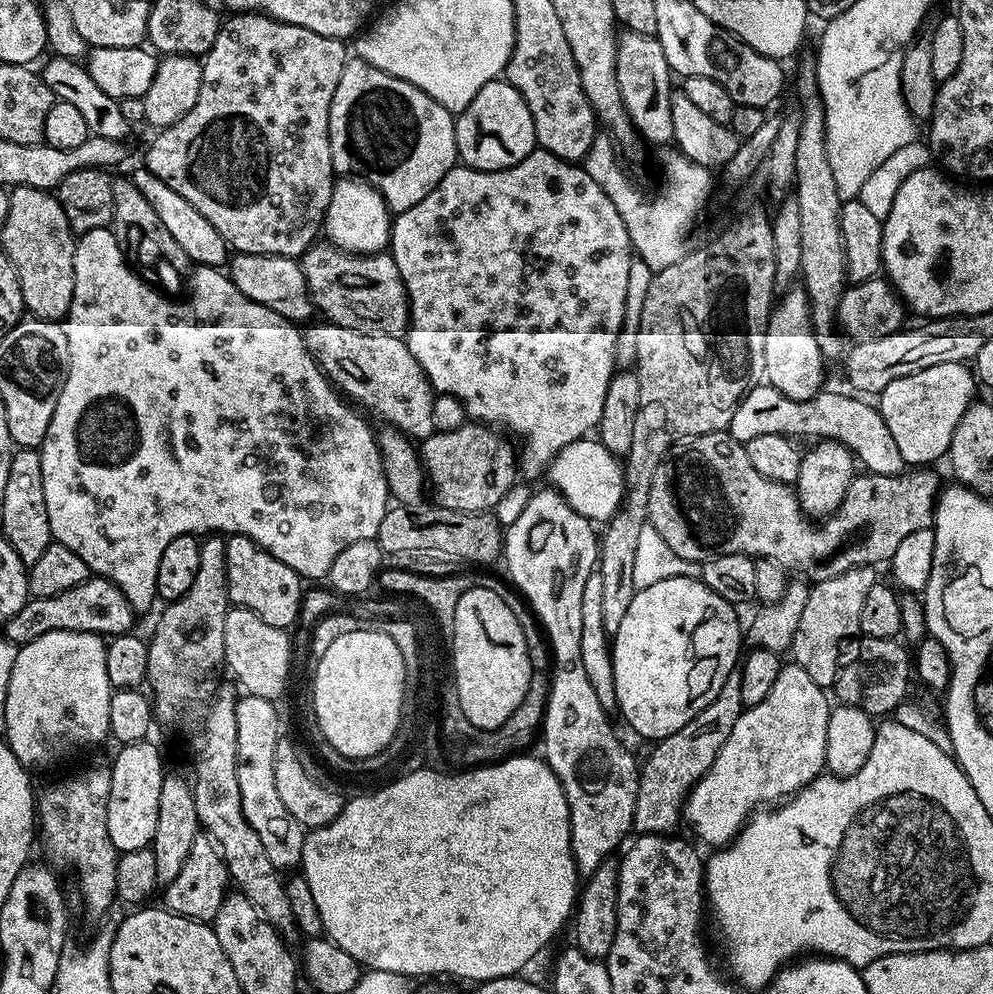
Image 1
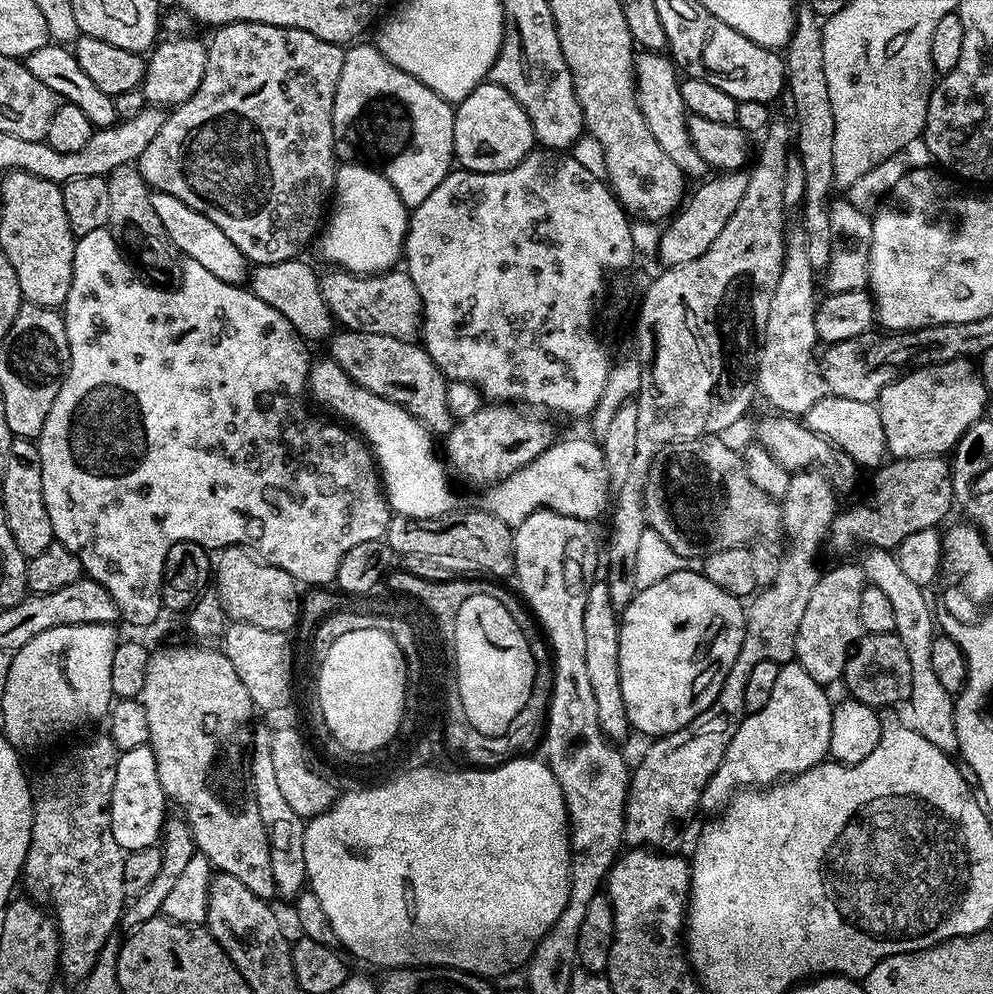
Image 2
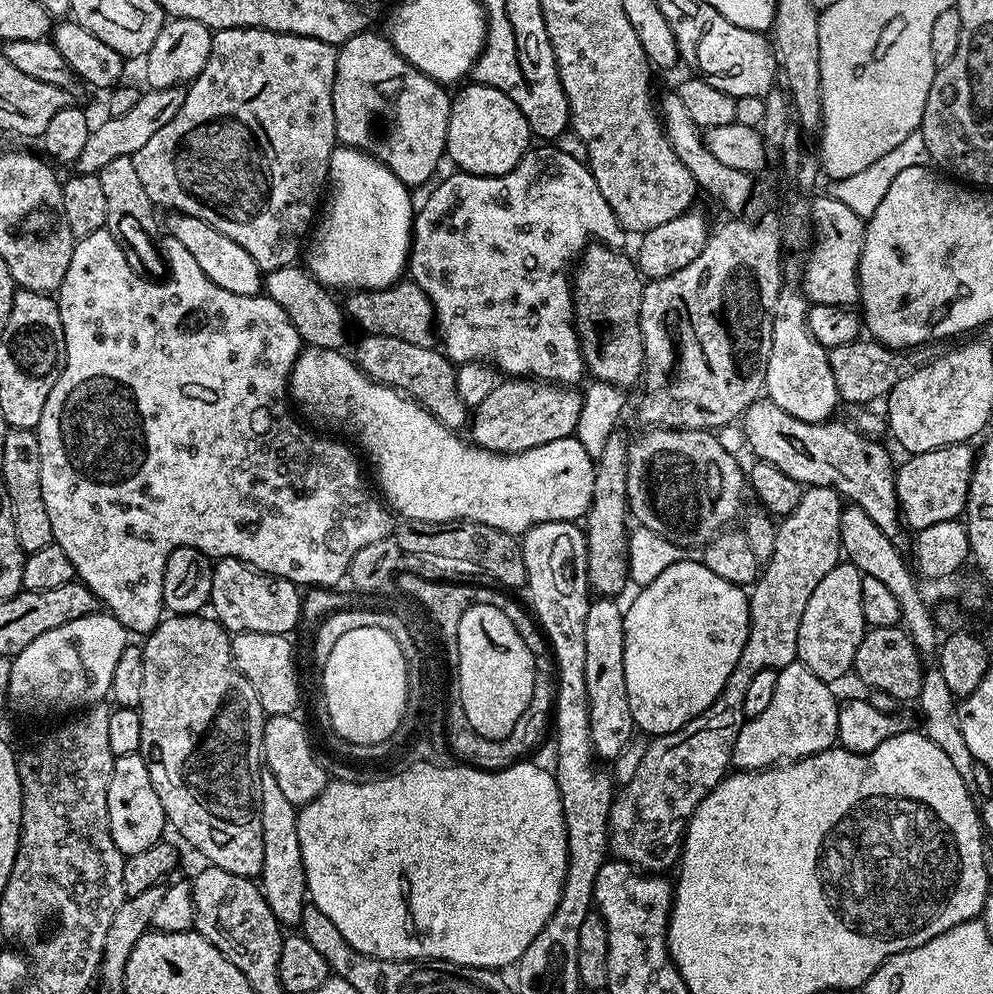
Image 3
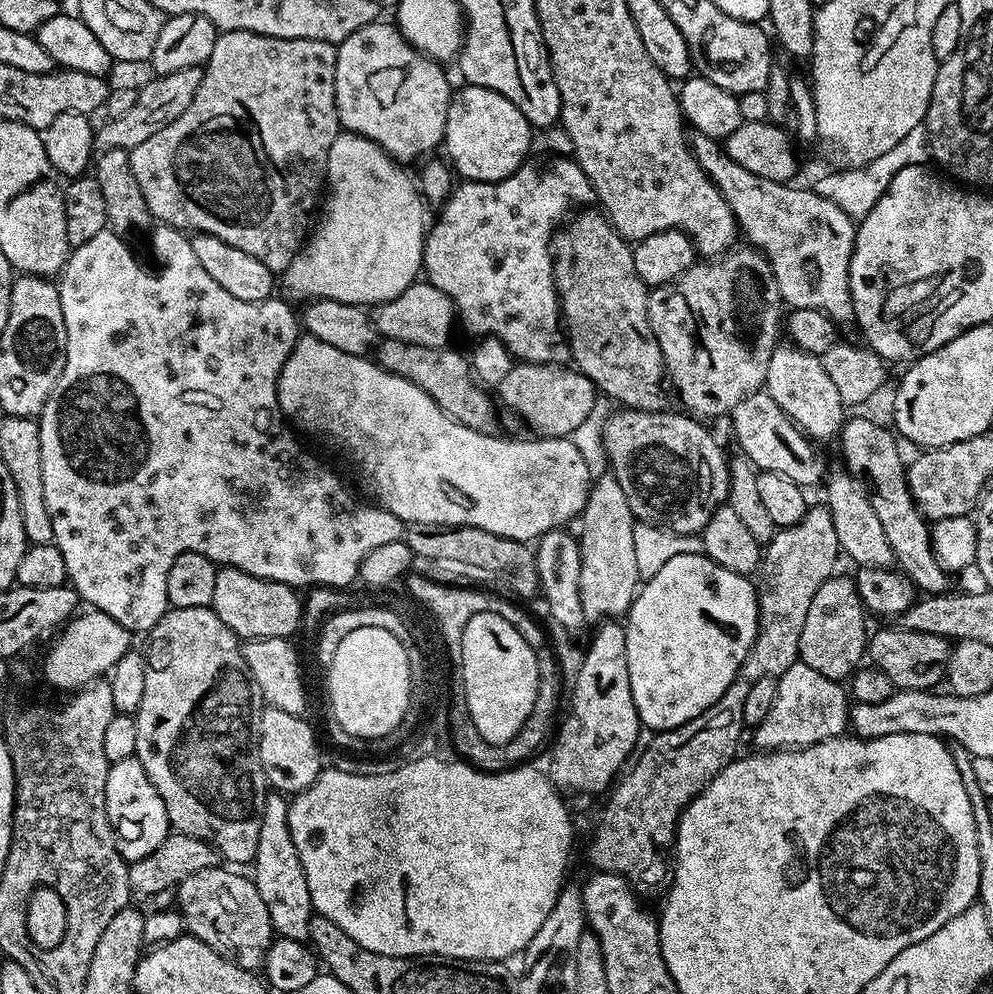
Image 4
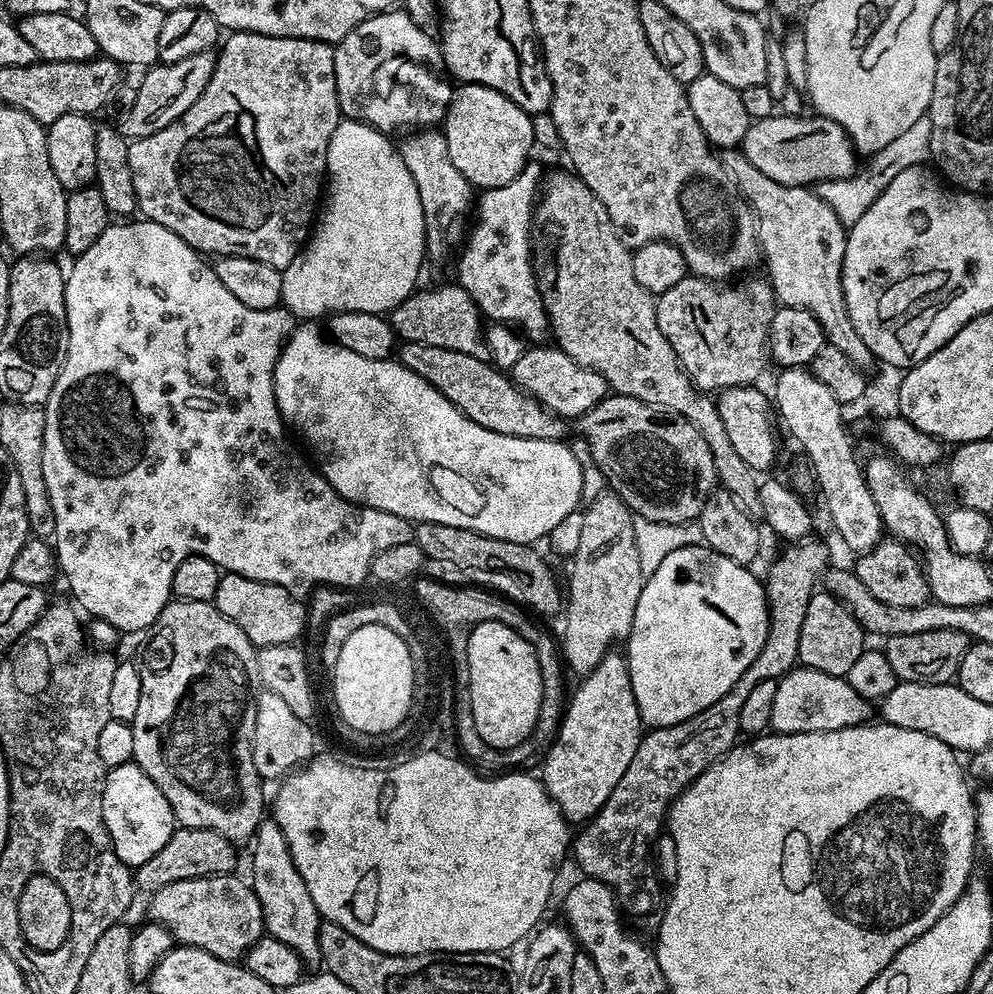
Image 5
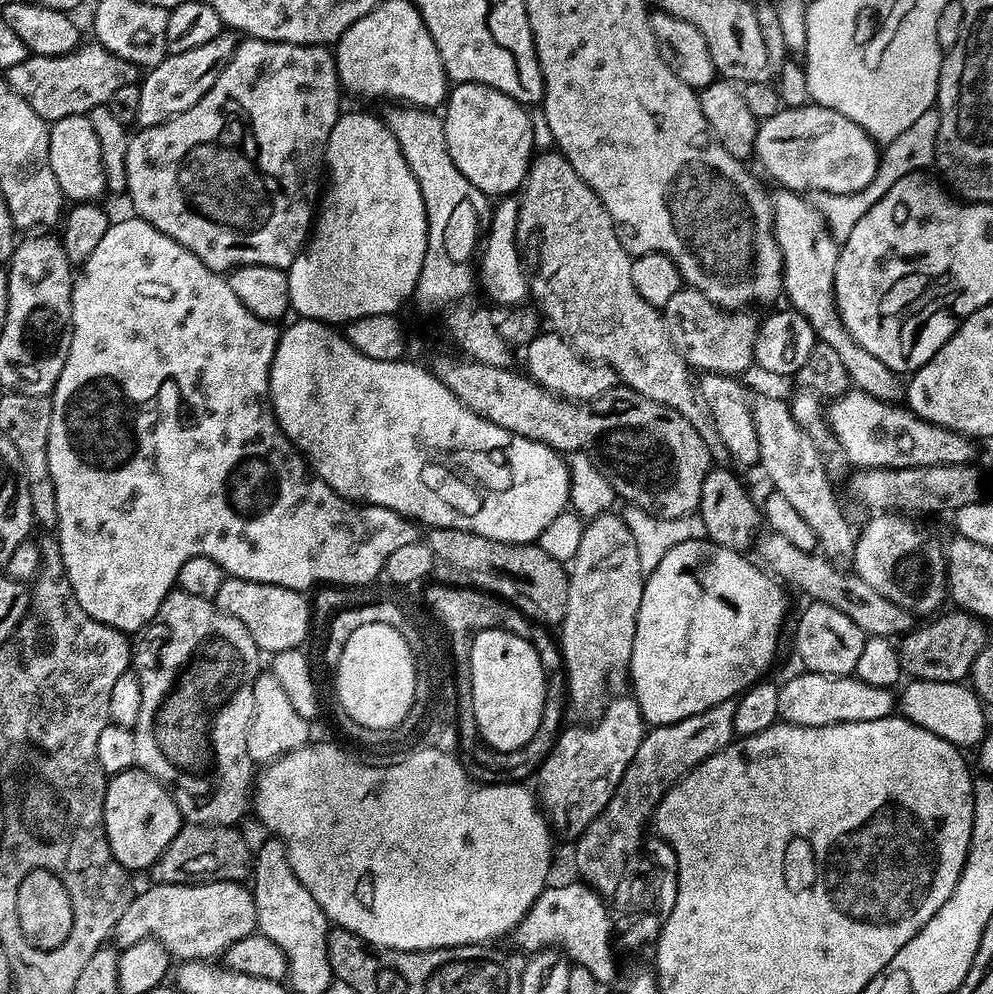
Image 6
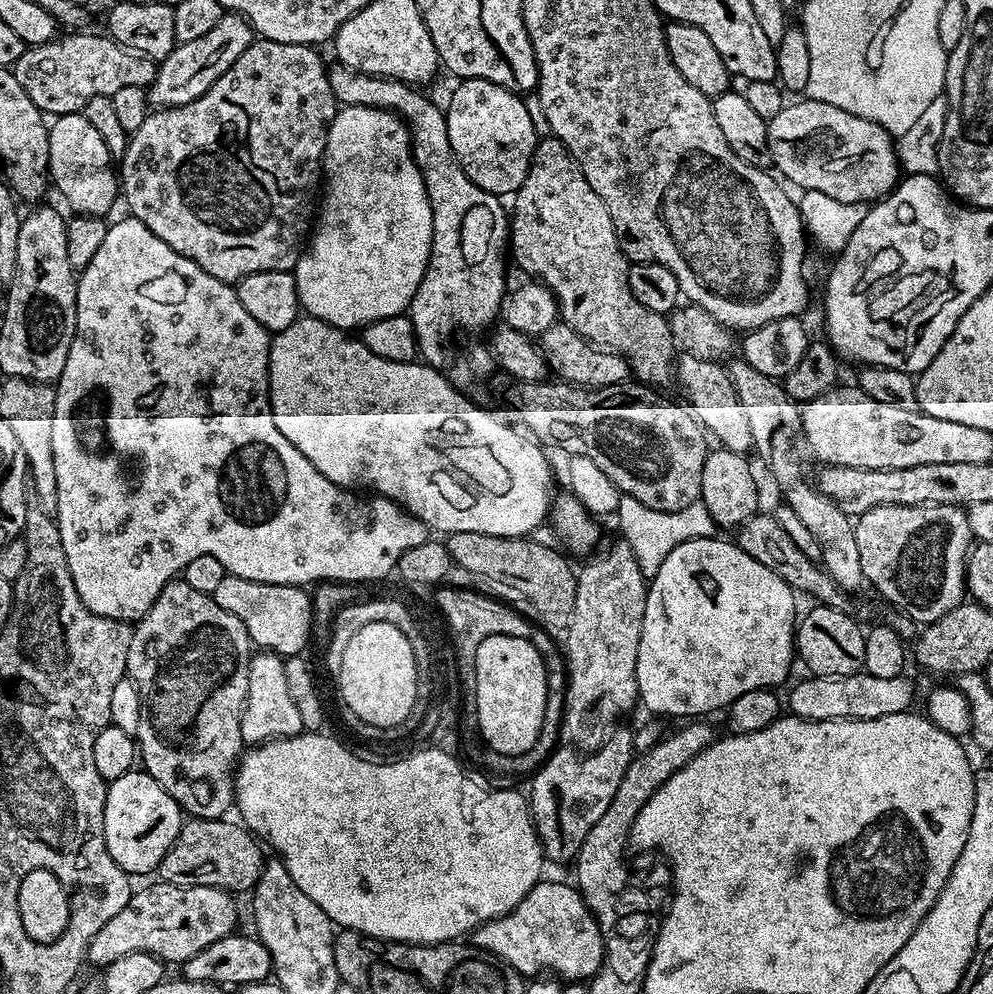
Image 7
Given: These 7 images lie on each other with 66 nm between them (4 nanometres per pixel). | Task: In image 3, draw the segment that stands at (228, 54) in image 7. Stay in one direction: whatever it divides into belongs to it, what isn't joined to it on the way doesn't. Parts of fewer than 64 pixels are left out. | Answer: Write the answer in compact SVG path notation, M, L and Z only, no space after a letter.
M183 87L154 88L140 96L133 110L121 116L104 118L97 128L95 125L89 131L86 146L82 146L82 154L74 162L75 171L80 174L98 174L116 158L132 157L135 152L142 150L146 142L150 142L150 138L154 138L154 134L158 134L158 130L162 130L162 126L166 126L174 114L178 114L178 110L182 110L184 93Z

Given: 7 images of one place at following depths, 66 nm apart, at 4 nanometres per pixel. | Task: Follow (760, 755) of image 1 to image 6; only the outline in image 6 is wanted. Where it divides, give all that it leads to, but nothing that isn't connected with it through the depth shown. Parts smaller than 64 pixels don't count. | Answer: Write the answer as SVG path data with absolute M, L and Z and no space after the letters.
M800 670L797 676L779 685L778 710L785 724L798 726L830 726L850 722L874 722L893 715L898 708L898 696L893 689L870 686L857 676L831 676Z

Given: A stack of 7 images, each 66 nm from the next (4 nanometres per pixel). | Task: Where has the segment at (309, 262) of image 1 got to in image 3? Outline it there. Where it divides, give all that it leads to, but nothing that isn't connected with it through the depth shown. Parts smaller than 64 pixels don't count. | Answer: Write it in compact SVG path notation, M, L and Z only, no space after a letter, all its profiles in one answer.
M397 282L390 288L379 290L356 290L346 300L346 316L353 325L356 324L365 333L374 336L402 338L402 342L414 342L414 346L433 347L438 340L434 327L436 314L432 311L432 300L416 284Z

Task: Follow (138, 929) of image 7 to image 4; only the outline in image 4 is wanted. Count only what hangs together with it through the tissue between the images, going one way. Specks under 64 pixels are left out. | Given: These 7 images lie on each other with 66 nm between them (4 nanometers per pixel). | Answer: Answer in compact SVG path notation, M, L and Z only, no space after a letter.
M217 866L190 874L174 889L175 907L184 919L187 935L197 936L202 942L206 942L206 946L210 946L210 950L222 954L222 958L242 966L247 972L256 972L263 965L264 955L270 950L274 939L270 913L266 911L266 902L262 902L262 894L258 894L255 880L247 875L239 876L236 872L239 871L228 866Z

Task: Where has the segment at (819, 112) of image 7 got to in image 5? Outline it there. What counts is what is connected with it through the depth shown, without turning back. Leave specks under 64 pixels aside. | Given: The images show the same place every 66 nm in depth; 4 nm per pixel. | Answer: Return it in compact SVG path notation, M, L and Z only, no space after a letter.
M773 114L764 120L753 120L746 130L742 151L750 163L758 166L762 174L766 174L766 178L774 178L774 182L782 182L786 186L815 186L820 180L837 180L851 176L858 168L856 165L858 153L852 147L852 139L846 134L846 130L838 126L838 122L819 114L803 116Z

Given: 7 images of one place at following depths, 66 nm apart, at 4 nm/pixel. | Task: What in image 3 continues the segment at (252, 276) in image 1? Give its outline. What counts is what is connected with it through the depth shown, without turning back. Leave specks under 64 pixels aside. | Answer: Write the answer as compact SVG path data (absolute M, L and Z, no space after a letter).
M300 266L279 268L267 273L262 280L263 291L282 310L286 310L286 318L294 322L294 330L298 330L301 341L309 348L341 351L348 340L349 321L345 309L335 300L333 293L325 285L318 283L311 272Z

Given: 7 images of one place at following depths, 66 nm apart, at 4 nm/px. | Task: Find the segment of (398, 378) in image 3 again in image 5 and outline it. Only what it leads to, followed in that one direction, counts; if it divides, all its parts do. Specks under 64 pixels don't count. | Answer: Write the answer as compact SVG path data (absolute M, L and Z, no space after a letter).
M401 343L398 359L414 374L426 378L434 390L441 392L448 401L466 418L494 430L494 434L506 434L514 438L534 438L535 440L558 440L565 434L565 421L542 407L533 396L517 388L511 375L505 374L488 360L479 360L458 350L446 350L442 346Z

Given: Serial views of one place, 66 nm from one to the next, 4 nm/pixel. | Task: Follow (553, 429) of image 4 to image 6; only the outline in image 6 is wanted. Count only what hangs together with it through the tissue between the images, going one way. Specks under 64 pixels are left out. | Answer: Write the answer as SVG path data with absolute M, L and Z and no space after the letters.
M541 331L529 344L523 345L526 374L535 384L541 384L548 392L564 400L593 400L619 385L619 376L608 364L588 360L580 355L567 340L557 332Z

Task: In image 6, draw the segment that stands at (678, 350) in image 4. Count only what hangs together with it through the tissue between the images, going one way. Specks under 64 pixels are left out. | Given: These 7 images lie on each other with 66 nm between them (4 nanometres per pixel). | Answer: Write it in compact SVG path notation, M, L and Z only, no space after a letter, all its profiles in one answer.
M681 286L677 293L674 294L672 298L662 307L662 315L664 317L664 325L666 326L666 330L670 334L670 338L672 339L672 346L677 348L679 352L682 354L682 358L684 359L685 365L690 369L692 368L701 368L699 371L701 373L707 374L710 372L717 372L718 374L722 374L723 376L735 376L739 377L741 375L740 372L744 372L749 367L750 369L753 367L754 361L752 355L754 354L754 342L756 341L756 329L758 327L757 317L751 316L751 311L748 310L725 310L717 306L717 304L710 303L705 296L702 295L698 290L694 290L693 288L687 286Z

